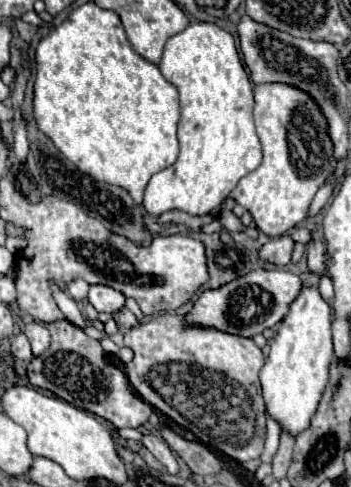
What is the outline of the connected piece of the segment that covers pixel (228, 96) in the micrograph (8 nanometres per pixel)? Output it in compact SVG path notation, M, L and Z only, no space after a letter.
M195 21L181 33L173 35L163 49L163 59L159 63L161 73L179 89L181 99L181 119L179 119L179 145L181 153L175 165L155 173L147 183L143 205L147 213L161 215L169 209L181 209L189 215L207 215L213 207L231 193L241 177L255 171L261 165L261 143L255 133L253 123L253 87L243 69L241 57L235 47L231 33L223 31L215 23Z

